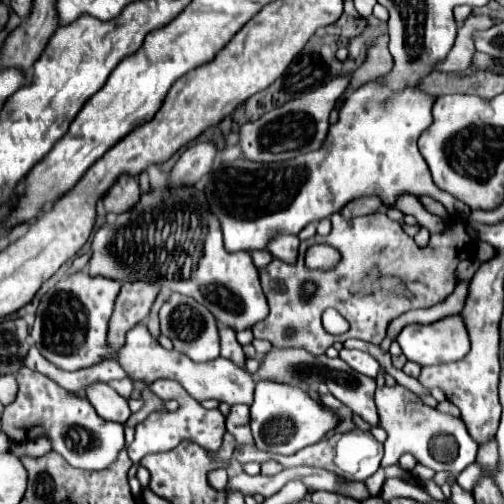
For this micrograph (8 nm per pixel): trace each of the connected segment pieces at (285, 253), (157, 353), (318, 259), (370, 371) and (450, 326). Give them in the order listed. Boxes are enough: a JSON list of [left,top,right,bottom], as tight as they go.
[[267,235,299,265],[119,323,255,405],[305,245,339,269],[339,349,379,377],[397,315,469,365]]

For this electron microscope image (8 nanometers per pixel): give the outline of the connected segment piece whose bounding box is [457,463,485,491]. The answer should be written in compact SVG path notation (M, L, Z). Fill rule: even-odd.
M473 463L473 465L471 465L471 467L467 467L463 473L459 473L459 475L457 475L457 483L459 483L465 491L473 491L475 481L479 481L483 473L485 473L485 469L483 469L481 465Z

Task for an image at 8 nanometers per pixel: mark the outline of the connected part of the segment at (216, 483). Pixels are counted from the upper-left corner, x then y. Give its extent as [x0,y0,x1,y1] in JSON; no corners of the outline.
[209,469,227,489]

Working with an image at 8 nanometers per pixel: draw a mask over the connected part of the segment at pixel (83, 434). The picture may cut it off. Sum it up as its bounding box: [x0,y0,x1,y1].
[3,370,125,471]

